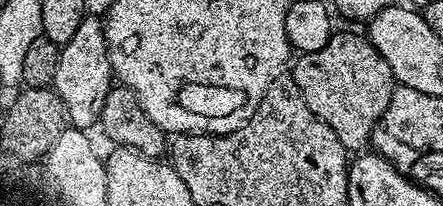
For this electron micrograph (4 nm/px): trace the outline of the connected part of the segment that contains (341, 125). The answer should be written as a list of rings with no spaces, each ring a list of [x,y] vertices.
[[[348,35],[341,39],[333,38],[321,51],[306,52],[298,59],[300,60],[290,67],[292,80],[298,93],[302,93],[302,101],[306,101],[310,113],[314,113],[314,121],[318,121],[318,125],[322,125],[322,129],[326,129],[330,137],[334,137],[334,141],[338,141],[338,145],[342,145],[345,151],[355,152],[355,147],[359,148],[363,144],[364,134],[373,118],[379,115],[380,107],[387,101],[390,90],[388,70],[378,57],[372,55],[367,42],[360,40],[359,43]]]

